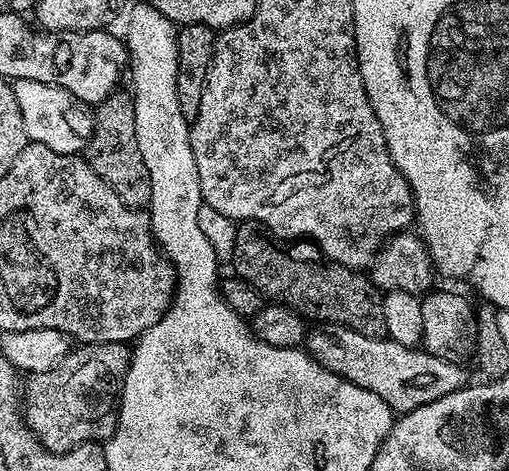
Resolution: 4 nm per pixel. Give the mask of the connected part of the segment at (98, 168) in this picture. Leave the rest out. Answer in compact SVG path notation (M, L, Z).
M116 92L98 103L94 111L95 123L91 138L87 142L85 157L87 163L121 196L126 206L143 208L151 200L149 168L145 168L145 156L137 148L137 124L135 123L135 99L130 93Z

